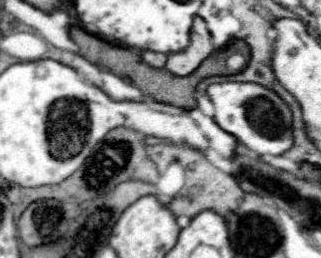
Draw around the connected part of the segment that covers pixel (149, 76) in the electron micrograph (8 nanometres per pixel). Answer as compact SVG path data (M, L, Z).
M71 27L71 39L79 45L79 53L99 65L101 69L105 71L113 71L115 75L121 75L121 77L127 77L133 85L137 85L145 95L151 95L155 101L159 103L167 103L167 105L175 105L175 107L181 107L181 109L195 109L197 107L197 101L195 101L195 89L199 85L201 79L205 77L211 77L211 75L233 75L237 71L231 71L227 67L223 67L223 51L211 55L209 59L205 59L201 63L201 67L197 71L193 71L191 75L187 77L177 77L177 75L171 75L167 69L153 69L151 65L147 65L139 55L135 55L135 51L127 49L127 47L117 47L117 45L111 45L95 35L89 35L87 31L83 31L81 27Z

